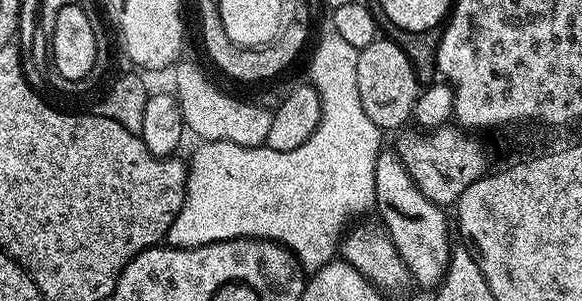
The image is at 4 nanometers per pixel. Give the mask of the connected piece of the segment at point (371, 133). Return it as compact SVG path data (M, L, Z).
M327 34L319 42L310 60L308 80L318 92L321 116L314 133L294 150L281 152L265 146L245 148L227 140L202 143L189 157L184 195L166 229L165 243L172 248L199 248L202 244L217 244L220 240L267 238L289 248L303 269L317 270L327 263L331 255L330 244L338 244L343 239L346 223L369 208L371 211L376 204L374 167L380 157L380 130L372 118L364 114L364 106L360 106L360 90L356 90L357 57L358 49L348 46L348 42L339 36Z

